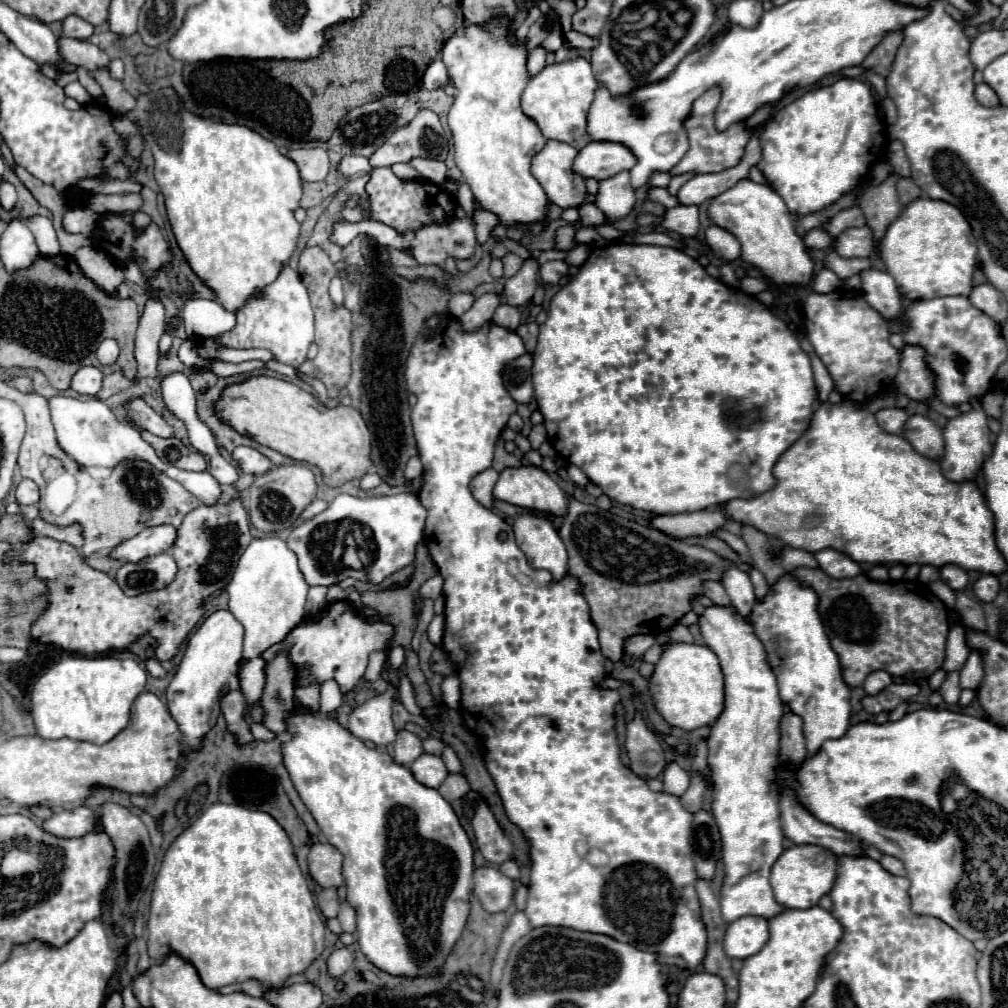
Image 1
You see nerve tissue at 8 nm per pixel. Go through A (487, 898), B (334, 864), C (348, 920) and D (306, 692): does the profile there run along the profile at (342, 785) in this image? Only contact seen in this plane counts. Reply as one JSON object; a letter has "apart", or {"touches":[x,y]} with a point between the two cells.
{"A":{"touches":[472,881]},"B":{"touches":[341,860]},"C":{"touches":[355,914]},"D":{"touches":[307,707]}}

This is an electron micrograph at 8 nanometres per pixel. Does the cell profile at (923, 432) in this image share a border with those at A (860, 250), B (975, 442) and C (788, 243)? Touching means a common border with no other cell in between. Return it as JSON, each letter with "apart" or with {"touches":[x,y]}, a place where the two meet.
{"A":"apart","B":{"touches":[943,444]},"C":"apart"}

